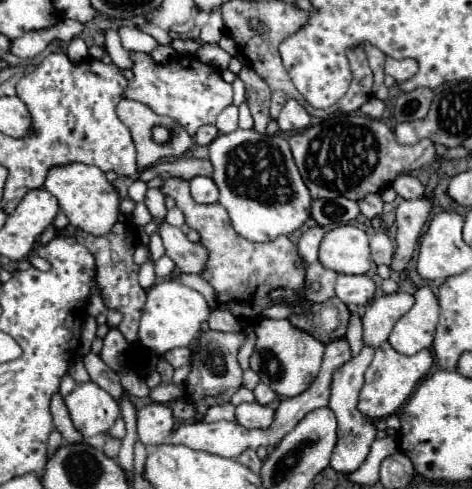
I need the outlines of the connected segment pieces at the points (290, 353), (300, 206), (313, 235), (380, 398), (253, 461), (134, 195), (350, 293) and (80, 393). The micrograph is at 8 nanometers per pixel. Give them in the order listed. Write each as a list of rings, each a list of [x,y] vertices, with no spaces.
[[[263,318],[255,326],[255,334],[257,334],[257,342],[251,356],[251,370],[257,372],[261,382],[283,398],[299,396],[301,392],[305,392],[319,372],[325,346],[317,342],[311,334],[291,326],[289,320]]]
[[[237,128],[209,144],[213,180],[219,188],[219,204],[229,212],[239,236],[251,242],[269,242],[299,230],[311,216],[311,196],[305,186],[289,144],[283,136],[265,136],[257,130]]]
[[[315,226],[315,228],[309,228],[307,232],[301,234],[299,238],[299,256],[311,264],[311,262],[317,262],[317,250],[319,250],[319,244],[325,236],[325,228],[321,226]]]
[[[383,342],[379,348],[375,348],[375,358],[365,372],[365,384],[359,394],[359,410],[373,420],[395,414],[411,396],[411,392],[417,388],[417,384],[427,376],[431,366],[433,366],[431,350],[421,350],[413,356],[405,356],[399,354],[389,342]]]
[[[245,450],[245,452],[239,456],[239,462],[241,462],[243,466],[247,466],[251,472],[259,472],[259,468],[261,468],[261,460],[257,458],[255,450]]]
[[[135,180],[131,186],[129,186],[129,198],[133,202],[143,202],[143,196],[147,192],[147,184],[143,180]]]
[[[339,274],[335,284],[335,296],[347,306],[369,304],[375,296],[375,282],[369,276]]]
[[[95,382],[79,384],[63,402],[85,440],[107,432],[119,416],[119,404]]]

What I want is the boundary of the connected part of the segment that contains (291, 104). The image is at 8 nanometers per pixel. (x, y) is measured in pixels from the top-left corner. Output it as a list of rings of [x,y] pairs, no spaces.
[[[289,100],[277,118],[277,126],[281,132],[305,130],[309,122],[311,122],[311,116],[305,112],[305,108],[297,100]]]

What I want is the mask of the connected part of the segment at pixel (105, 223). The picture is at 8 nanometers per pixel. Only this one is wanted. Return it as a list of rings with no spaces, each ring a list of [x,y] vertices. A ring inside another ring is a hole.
[[[81,162],[53,166],[49,168],[43,186],[59,200],[59,208],[69,218],[69,222],[75,228],[81,228],[83,232],[103,236],[113,228],[119,218],[119,196],[107,182],[105,172],[97,166],[87,166]]]

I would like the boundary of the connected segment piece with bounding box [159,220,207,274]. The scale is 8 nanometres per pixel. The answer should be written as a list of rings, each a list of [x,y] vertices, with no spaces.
[[[165,220],[159,224],[159,234],[165,246],[165,254],[177,264],[181,272],[189,274],[203,272],[207,262],[207,250],[201,244],[189,242],[189,238],[181,232],[181,228],[175,228]]]

